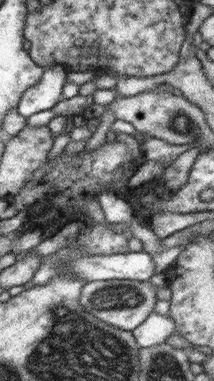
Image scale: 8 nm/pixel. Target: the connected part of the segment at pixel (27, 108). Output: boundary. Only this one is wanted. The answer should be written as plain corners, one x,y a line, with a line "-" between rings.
63,66
47,68
42,78
24,91
17,105
21,116
29,117
36,112
53,108
63,98
63,86
66,82
66,69

